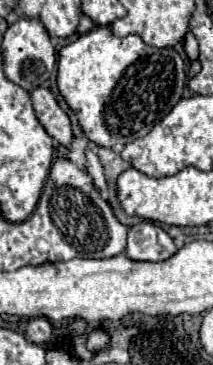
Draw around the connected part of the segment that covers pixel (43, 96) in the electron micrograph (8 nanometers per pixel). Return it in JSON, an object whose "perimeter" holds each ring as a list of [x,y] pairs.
{"perimeter":[[[36,88],[30,92],[34,114],[38,116],[42,128],[58,140],[62,146],[68,146],[72,140],[72,128],[70,118],[64,114],[64,110],[58,106],[54,94],[46,88]]]}

